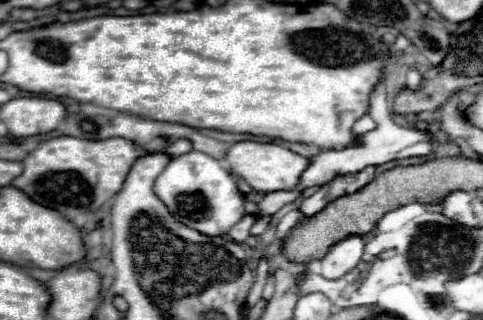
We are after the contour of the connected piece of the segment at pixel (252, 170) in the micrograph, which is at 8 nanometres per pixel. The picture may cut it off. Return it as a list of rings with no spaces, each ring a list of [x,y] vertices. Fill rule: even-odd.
[[[239,141],[233,143],[225,159],[229,163],[229,173],[235,177],[241,177],[247,185],[251,185],[259,193],[269,193],[269,191],[287,191],[295,189],[299,185],[299,175],[307,169],[309,161],[281,145],[275,143],[257,143],[257,141]]]

